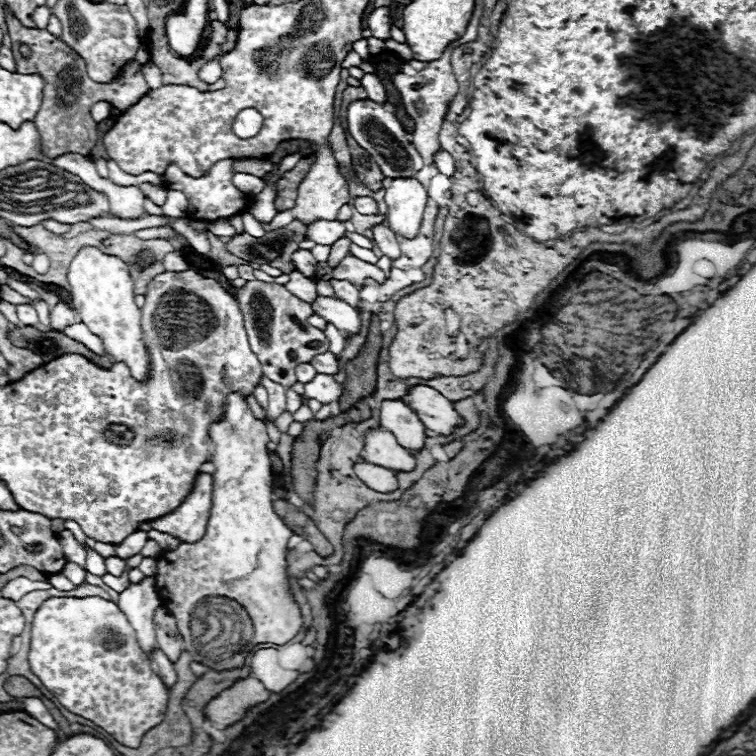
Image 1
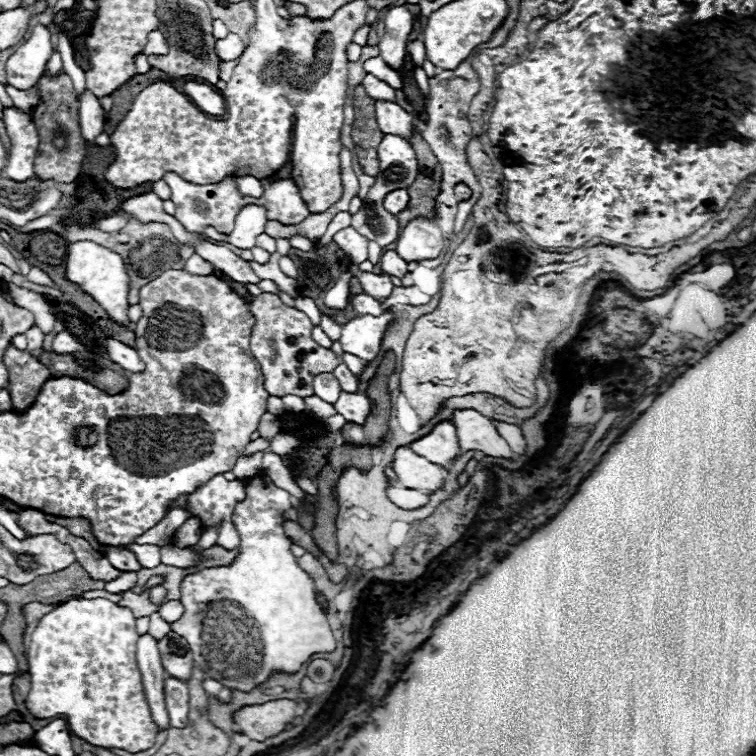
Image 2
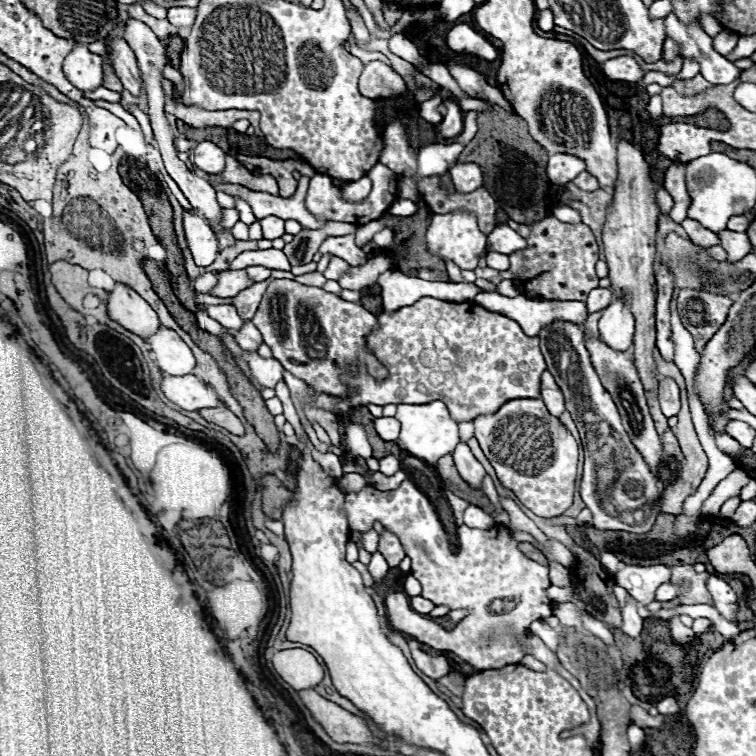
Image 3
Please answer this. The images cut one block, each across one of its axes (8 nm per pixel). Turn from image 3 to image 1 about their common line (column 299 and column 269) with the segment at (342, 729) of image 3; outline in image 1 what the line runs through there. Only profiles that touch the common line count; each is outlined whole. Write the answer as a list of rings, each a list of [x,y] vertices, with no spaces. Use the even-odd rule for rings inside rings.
[[[250,674],[248,678],[240,678],[230,688],[222,690],[204,706],[202,712],[212,726],[224,730],[228,724],[240,720],[250,706],[268,700],[268,696],[270,692],[262,686],[262,682]]]

